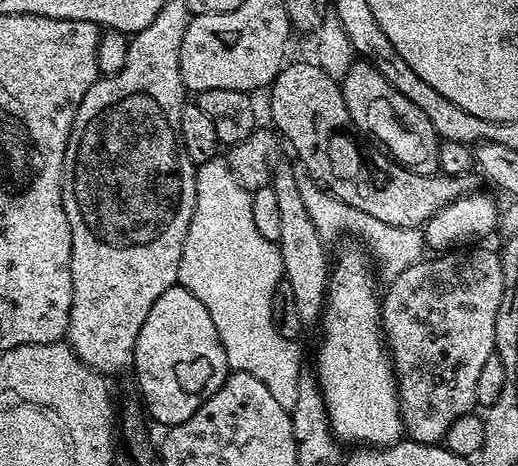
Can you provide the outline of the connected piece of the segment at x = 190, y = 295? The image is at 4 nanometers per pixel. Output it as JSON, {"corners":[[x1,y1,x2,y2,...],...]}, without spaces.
{"corners":[[179,284,166,288,166,292,162,292,162,296,154,300,150,316,146,316,142,332,138,332,132,366,136,370,136,386,140,389,139,397,147,417,153,423,161,422,161,427,164,428,182,424,182,420,190,420,190,416,194,416,194,412,202,408,202,404,210,400,210,396,214,396,218,388,222,388,230,373,226,352,214,328,214,320,210,320,210,312,206,312,206,304,202,304,202,300,194,296,194,292]]}

